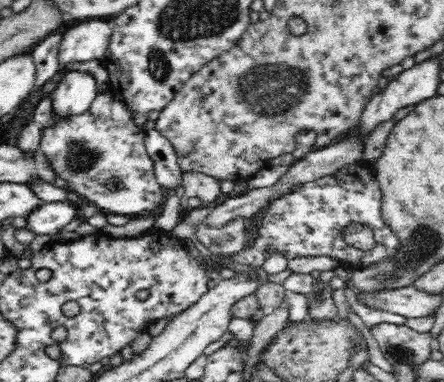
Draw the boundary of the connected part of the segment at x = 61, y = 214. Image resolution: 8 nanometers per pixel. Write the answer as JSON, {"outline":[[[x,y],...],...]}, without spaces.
{"outline":[[[71,202],[40,204],[25,217],[25,229],[34,235],[49,235],[60,232],[74,217],[81,215],[80,209]]]}

